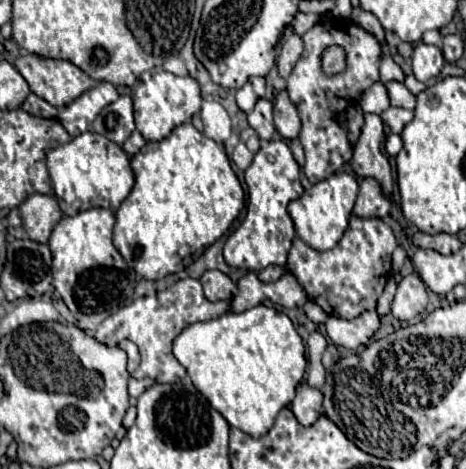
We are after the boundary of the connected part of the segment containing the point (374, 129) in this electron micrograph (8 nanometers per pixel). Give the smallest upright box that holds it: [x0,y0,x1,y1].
[351,113,393,195]

